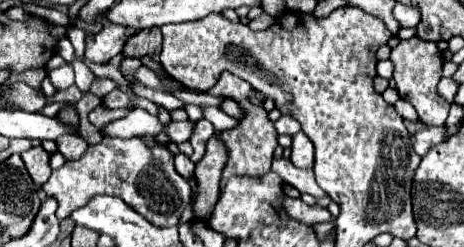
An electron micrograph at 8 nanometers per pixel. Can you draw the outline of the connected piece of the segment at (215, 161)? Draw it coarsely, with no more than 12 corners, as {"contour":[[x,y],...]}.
{"contour":[[216,136],[208,140],[196,164],[194,216],[204,222],[218,200],[226,148]]}

